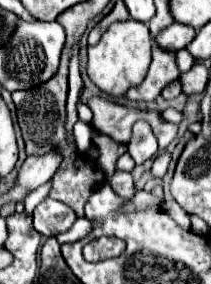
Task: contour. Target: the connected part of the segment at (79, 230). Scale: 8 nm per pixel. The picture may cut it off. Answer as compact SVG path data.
M78 218L78 220L72 224L70 230L58 234L56 238L58 238L60 244L66 244L66 242L76 242L78 238L84 238L88 232L90 232L90 222L86 222L86 218Z

